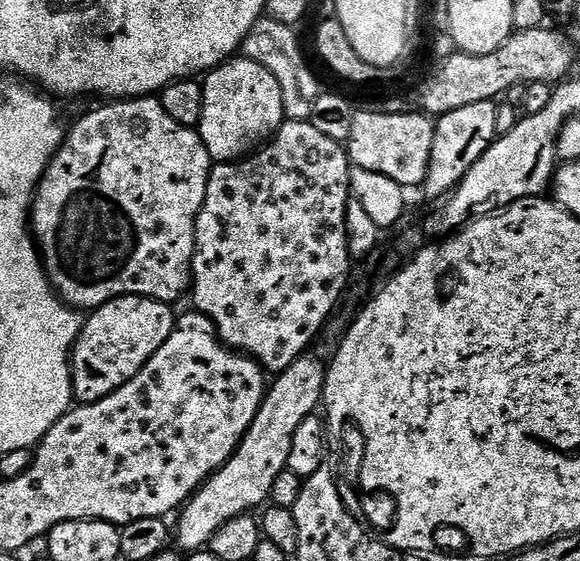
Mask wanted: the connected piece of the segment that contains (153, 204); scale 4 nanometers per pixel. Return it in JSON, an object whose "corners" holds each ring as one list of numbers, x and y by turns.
{"corners":[[141,97,108,101,97,111,84,115,65,134,64,141,56,151,54,158,36,186,30,212,30,230,35,238,41,259,44,260,44,272,52,282,52,288,69,307,77,309,95,309,123,295,141,295,147,299,156,299,160,303,176,305,180,298,187,296,192,281,192,254,196,252,196,215,202,209,206,197,206,185,212,172,214,161,202,141,199,130,178,125,166,109,162,109,159,98]]}

